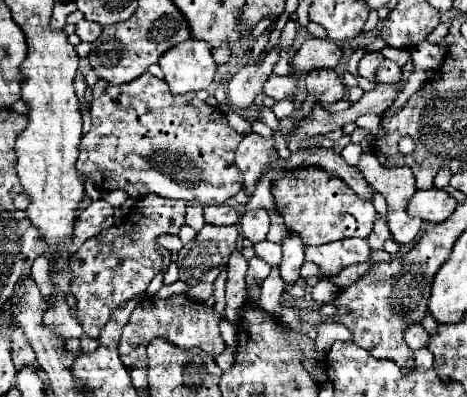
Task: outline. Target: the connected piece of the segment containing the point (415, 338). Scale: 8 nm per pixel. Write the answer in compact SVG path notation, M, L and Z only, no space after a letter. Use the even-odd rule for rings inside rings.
M420 323L418 325L406 325L404 337L406 337L406 343L412 351L416 351L420 347L426 347L426 343L428 343L428 333L424 331L424 327Z

